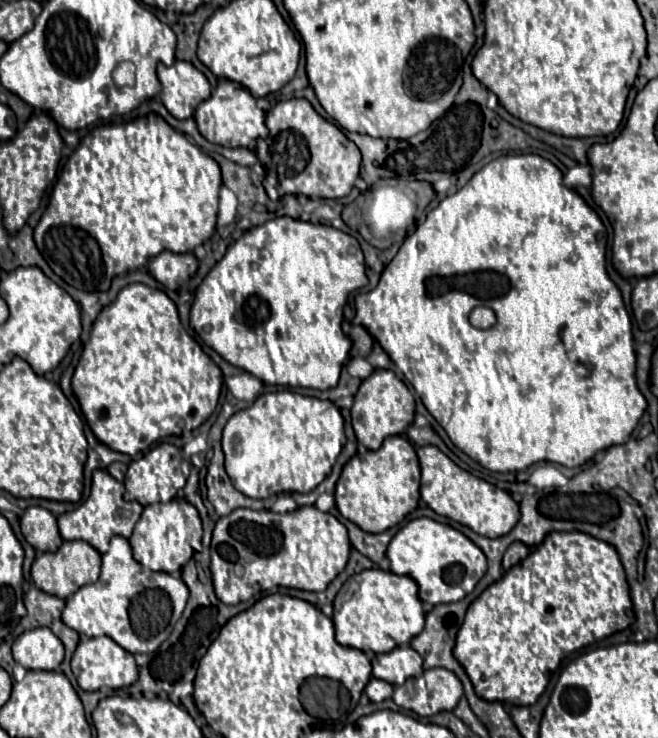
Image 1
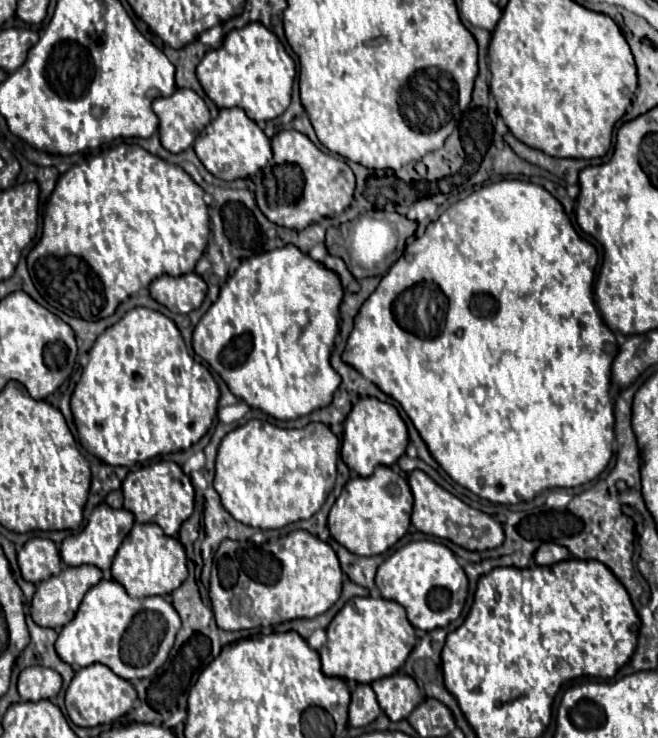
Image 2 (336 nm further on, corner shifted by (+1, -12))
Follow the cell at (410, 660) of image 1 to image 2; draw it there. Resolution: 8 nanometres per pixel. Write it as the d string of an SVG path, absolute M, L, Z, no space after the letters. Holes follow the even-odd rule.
M404 672L380 678L372 682L372 688L378 696L380 708L392 722L408 718L408 714L424 700L416 682Z

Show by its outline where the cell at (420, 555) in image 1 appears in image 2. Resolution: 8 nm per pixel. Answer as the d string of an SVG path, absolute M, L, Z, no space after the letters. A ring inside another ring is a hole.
M434 540L408 542L386 558L376 574L376 586L386 600L402 604L408 612L408 620L414 628L434 630L448 626L456 620L464 608L468 596L468 576L458 564L454 552Z

